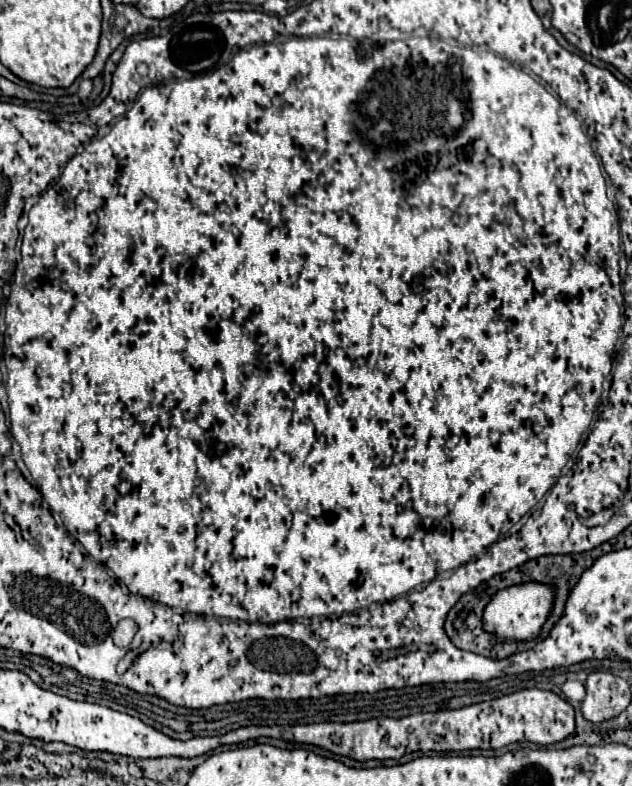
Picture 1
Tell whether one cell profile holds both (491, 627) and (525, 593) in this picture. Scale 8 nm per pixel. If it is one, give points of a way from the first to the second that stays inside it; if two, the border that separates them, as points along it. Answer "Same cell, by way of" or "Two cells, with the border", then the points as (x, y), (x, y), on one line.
Same cell, by way of (505, 611)

